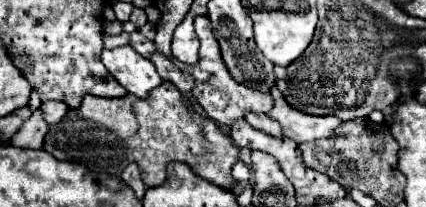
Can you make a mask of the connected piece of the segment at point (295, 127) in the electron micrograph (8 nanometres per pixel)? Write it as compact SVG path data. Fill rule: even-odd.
M272 89L272 99L274 107L266 115L276 119L282 125L282 133L296 143L334 137L334 131L340 125L338 117L316 117L290 107L278 89Z

